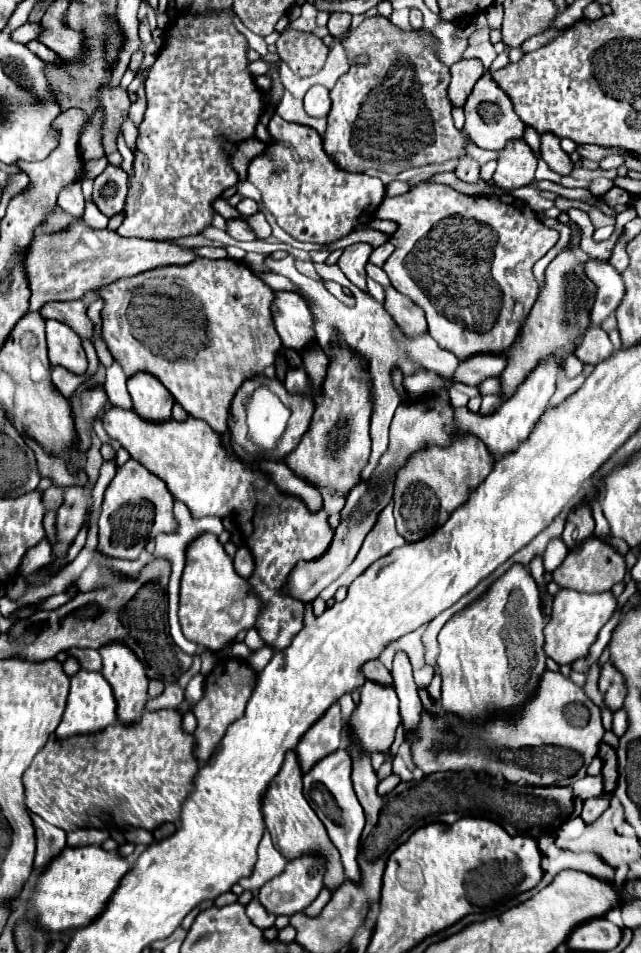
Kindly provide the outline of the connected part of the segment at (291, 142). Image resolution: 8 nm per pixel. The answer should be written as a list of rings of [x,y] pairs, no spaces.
[[[272,115],[268,131],[276,139],[268,151],[248,165],[248,181],[262,191],[264,207],[276,217],[276,223],[298,241],[334,243],[348,235],[354,225],[374,219],[376,207],[384,199],[384,185],[366,173],[340,171],[322,151],[320,135],[304,125],[286,123]]]

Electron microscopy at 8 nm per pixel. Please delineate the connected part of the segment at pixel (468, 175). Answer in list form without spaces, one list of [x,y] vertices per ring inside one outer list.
[[[460,155],[458,157],[458,165],[454,169],[456,177],[462,179],[462,181],[468,181],[468,183],[474,183],[474,181],[480,181],[480,163],[468,155]]]

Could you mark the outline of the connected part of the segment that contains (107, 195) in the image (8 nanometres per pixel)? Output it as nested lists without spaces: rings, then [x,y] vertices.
[[[108,165],[96,179],[94,179],[94,205],[106,215],[114,217],[124,209],[124,199],[128,191],[128,175],[114,165]]]

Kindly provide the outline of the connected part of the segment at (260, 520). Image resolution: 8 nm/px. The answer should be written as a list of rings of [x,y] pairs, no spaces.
[[[112,407],[104,415],[102,425],[104,425],[106,433],[110,435],[110,439],[120,441],[120,445],[130,453],[130,457],[134,461],[142,463],[150,473],[154,473],[156,477],[160,477],[166,483],[166,487],[174,499],[188,505],[194,519],[202,519],[208,515],[228,517],[228,511],[232,511],[236,527],[254,557],[254,573],[248,577],[248,583],[262,603],[262,609],[260,609],[260,615],[258,615],[254,627],[266,647],[270,647],[274,651],[286,649],[288,643],[292,641],[292,637],[304,627],[304,603],[298,599],[292,599],[284,593],[286,579],[288,579],[290,571],[298,565],[298,561],[320,559],[328,551],[336,529],[330,527],[326,509],[310,511],[304,503],[294,503],[294,495],[278,491],[276,483],[272,481],[272,477],[268,473],[246,467],[234,453],[230,453],[230,449],[222,441],[222,435],[218,435],[204,421],[198,421],[194,417],[188,417],[188,423],[176,423],[172,419],[172,423],[158,425],[158,423],[144,423],[144,419],[140,419],[134,411],[122,411],[122,409]]]

